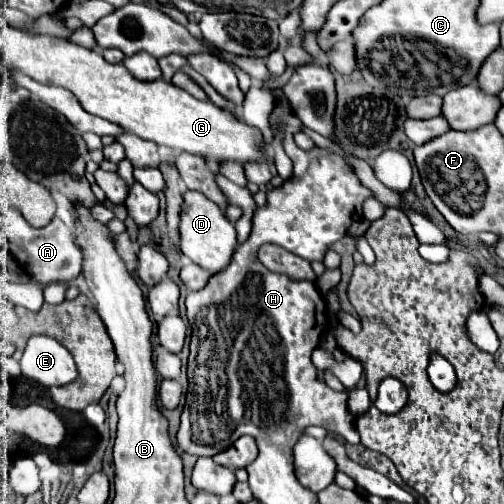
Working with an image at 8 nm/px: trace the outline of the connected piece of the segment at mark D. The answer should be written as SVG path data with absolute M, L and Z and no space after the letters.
M186 192L184 202L182 202L182 212L180 212L180 250L186 258L196 262L200 268L206 268L210 274L222 272L228 264L230 258L238 246L236 242L236 230L230 224L230 220L224 216L222 208L210 202L204 194L198 192Z

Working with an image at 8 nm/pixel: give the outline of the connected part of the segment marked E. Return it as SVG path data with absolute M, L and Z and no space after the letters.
M32 336L28 340L20 368L22 376L46 388L66 386L78 376L72 354L50 336Z

